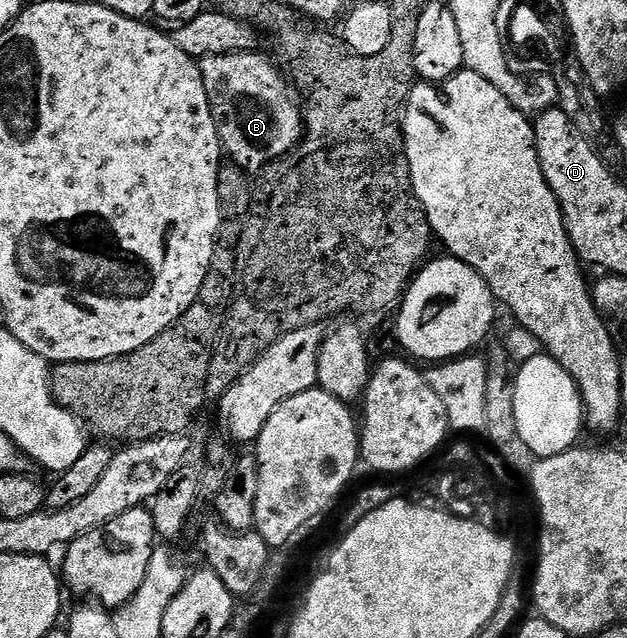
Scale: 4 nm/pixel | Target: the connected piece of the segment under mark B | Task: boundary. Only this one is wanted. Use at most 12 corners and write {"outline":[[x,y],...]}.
{"outline":[[257,53],[198,61],[226,159],[248,174],[305,131]]}

